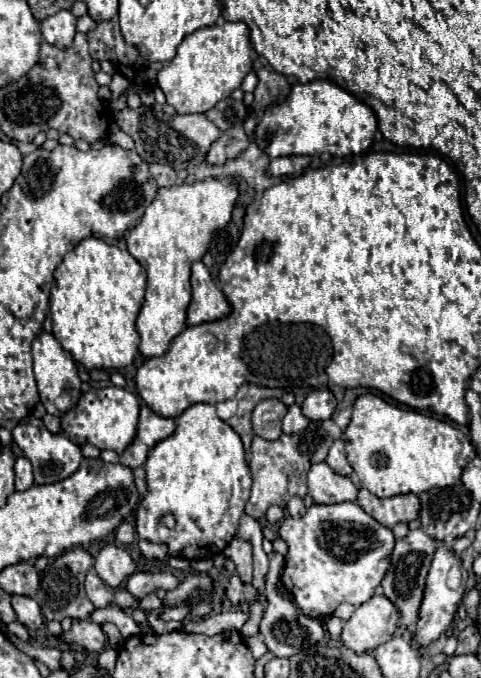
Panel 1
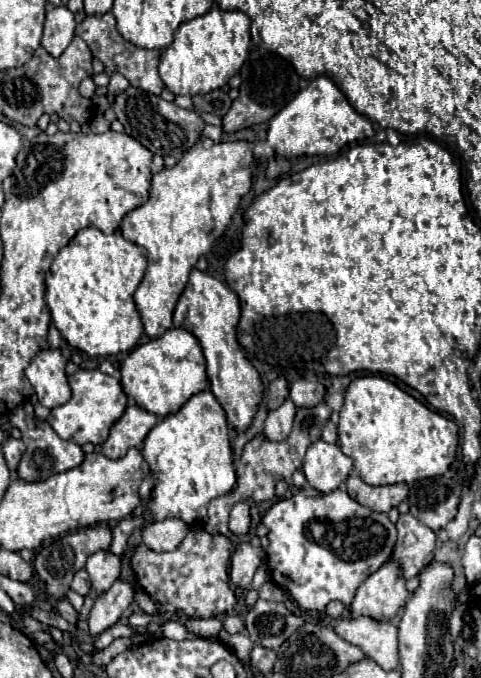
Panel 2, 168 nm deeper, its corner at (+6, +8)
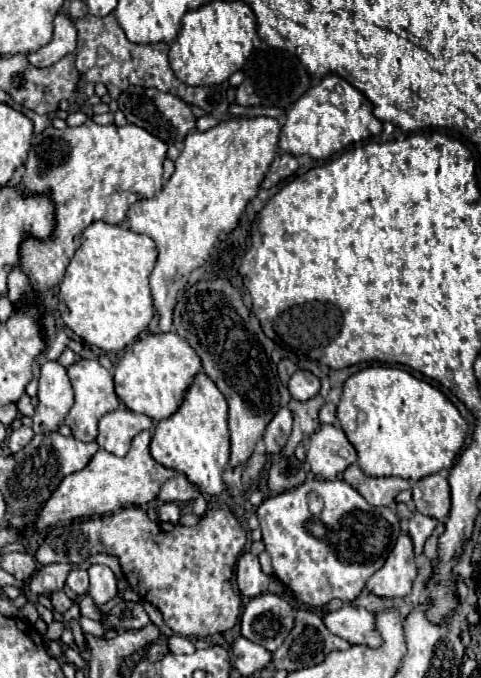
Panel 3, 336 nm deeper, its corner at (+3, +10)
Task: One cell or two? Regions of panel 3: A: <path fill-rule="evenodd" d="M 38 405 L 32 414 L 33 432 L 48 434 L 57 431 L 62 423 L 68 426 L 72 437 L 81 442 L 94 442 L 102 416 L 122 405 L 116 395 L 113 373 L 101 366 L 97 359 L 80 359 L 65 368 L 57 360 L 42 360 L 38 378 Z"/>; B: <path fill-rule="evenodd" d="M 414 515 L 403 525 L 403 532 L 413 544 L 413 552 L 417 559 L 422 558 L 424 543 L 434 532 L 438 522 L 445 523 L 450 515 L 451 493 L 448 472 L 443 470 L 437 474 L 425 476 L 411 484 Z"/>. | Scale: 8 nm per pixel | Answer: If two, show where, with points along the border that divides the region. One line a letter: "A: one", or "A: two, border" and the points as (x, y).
A: two, border (67, 368), (66, 373), (73, 390), (74, 400), (65, 414), (63, 422)
B: two, border (414, 509), (427, 515), (439, 521)

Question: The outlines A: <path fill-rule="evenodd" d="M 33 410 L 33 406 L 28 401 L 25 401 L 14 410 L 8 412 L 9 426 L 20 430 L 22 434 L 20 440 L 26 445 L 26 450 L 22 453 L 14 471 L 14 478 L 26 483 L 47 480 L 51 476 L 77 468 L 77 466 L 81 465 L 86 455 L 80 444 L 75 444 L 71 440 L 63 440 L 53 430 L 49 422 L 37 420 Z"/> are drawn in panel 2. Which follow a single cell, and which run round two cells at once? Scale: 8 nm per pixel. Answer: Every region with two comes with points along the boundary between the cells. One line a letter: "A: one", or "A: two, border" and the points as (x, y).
A: one

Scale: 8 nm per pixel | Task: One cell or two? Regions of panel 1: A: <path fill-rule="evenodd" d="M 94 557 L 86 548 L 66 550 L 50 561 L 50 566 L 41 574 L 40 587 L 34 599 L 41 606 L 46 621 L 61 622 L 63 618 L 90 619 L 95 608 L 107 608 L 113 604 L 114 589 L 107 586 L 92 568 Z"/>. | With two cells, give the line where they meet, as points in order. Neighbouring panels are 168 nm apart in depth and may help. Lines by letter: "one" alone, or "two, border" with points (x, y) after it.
A: two, border (91, 566), (85, 574), (83, 586), (86, 596), (95, 607)

